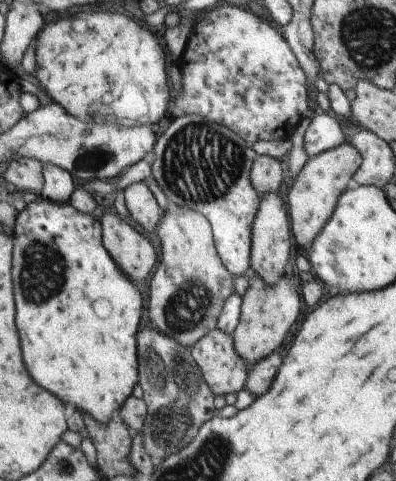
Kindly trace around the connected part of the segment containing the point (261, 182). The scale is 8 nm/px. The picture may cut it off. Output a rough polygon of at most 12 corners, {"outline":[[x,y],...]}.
{"outline":[[260,156],[251,179],[261,196],[282,194],[284,168],[271,156]]}

